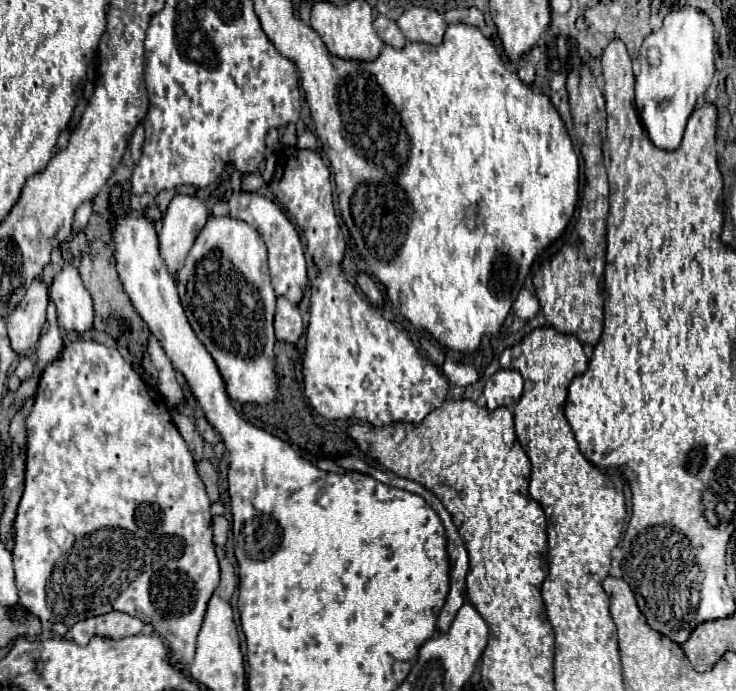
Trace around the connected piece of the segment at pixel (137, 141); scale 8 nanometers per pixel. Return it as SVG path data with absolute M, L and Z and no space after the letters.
M138 125L136 133L130 139L130 153L132 153L134 163L138 163L138 159L142 155L142 141L144 141L144 129L142 129L142 125Z

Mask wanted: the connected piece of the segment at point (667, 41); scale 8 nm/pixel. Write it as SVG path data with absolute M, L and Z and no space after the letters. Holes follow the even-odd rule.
M692 7L668 13L662 29L644 39L640 49L640 67L642 71L636 77L636 109L642 125L646 127L654 147L676 151L682 143L686 121L692 115L698 97L706 93L714 77L714 27L708 15L702 15ZM648 47L656 47L660 51L658 67L648 65Z

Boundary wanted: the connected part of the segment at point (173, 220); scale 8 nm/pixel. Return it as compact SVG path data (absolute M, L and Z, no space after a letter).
M174 195L158 235L160 257L164 259L170 273L176 273L184 263L208 217L208 207L196 195Z

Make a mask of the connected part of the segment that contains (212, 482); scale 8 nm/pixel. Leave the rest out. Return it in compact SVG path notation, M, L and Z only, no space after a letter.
M200 461L200 463L196 463L196 469L198 469L200 479L202 479L204 485L206 485L206 491L208 491L210 501L216 503L216 501L218 501L218 487L216 487L218 475L216 475L216 469L214 469L208 461Z

